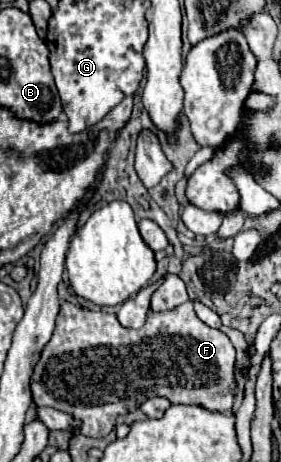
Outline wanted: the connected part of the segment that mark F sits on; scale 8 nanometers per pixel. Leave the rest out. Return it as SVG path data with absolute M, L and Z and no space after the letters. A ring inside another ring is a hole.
M64 301L60 305L60 313L58 313L58 319L56 319L56 329L52 333L52 339L48 341L48 345L42 349L40 353L40 361L36 363L34 367L34 373L32 373L32 379L30 379L30 389L32 389L32 401L40 407L40 405L46 405L46 407L54 407L62 413L68 413L72 415L74 419L78 419L82 425L78 429L78 433L86 435L86 437L106 437L114 425L116 425L116 419L120 415L128 415L132 413L134 409L138 409L146 399L152 399L152 397L166 397L172 405L200 405L208 411L218 411L218 413L230 413L232 411L232 405L234 405L234 387L236 387L236 379L234 379L234 367L236 367L236 351L230 343L230 339L220 331L220 329L212 329L208 327L206 323L202 323L196 313L194 313L194 305L192 301L186 301L182 305L178 305L176 309L172 311L148 311L148 317L146 317L146 323L140 327L140 329L128 329L128 327L122 327L118 317L114 313L102 313L102 311L90 311L90 309L82 309L70 301Z

